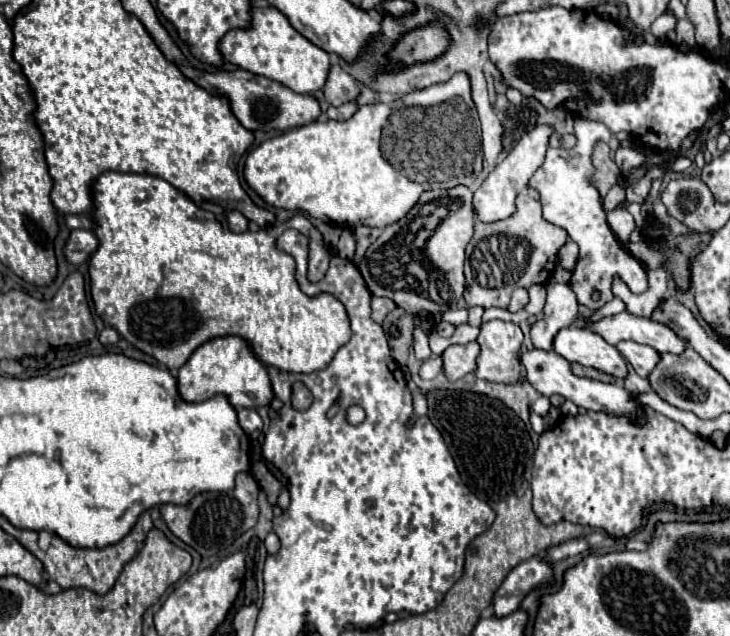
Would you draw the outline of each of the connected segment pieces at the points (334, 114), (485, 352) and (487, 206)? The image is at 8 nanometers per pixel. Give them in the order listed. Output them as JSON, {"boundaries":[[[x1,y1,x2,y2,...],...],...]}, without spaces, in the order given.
{"boundaries":[[[349,101,349,103,343,103,343,105,339,105,339,107,329,107,329,109,327,109,327,115,329,115,329,119,345,121,345,119,349,119,355,111,357,111,357,101]],[[501,319,481,323,481,331,477,337,481,351,477,357,475,375,491,383,517,383,521,377,521,365,517,361,521,341,523,333,515,323,507,323]],[[537,125,533,131,525,133,519,143,511,149,511,153,495,167,495,171,491,171,489,179,485,179,485,183,481,185,481,189,475,191,473,197,473,207,475,213,481,221,499,221,499,219,507,219,509,215,513,215,515,211,515,197,527,187,531,175,541,167,543,159,545,159,545,151,549,147,549,137,553,135,553,127,551,125]]]}

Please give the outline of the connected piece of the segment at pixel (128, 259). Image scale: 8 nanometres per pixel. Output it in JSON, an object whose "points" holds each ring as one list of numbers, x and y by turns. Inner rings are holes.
{"points":[[121,171,101,173,91,185,91,195,91,217,95,223,93,233,99,241,97,249,89,257,95,313,107,325,117,329,123,339,155,357,167,369,179,369,205,341,223,335,237,335,251,345,261,363,289,373,313,373,325,369,337,349,349,341,351,329,343,305,327,293,315,299,301,293,293,277,293,257,275,249,275,239,289,227,307,235,309,247,315,251,327,249,321,233,307,217,295,215,279,227,271,225,269,229,259,229,255,233,223,233,223,227,213,213,199,209,167,181,153,175]]}

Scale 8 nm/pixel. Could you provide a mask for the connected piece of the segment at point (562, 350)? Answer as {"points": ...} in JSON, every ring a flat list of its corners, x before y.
{"points":[[565,327,555,335,553,349,571,363,599,369,617,379,623,379,627,375,627,361,597,333,579,327]]}

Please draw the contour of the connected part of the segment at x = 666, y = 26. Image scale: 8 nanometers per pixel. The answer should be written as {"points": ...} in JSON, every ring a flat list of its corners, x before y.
{"points":[[663,13,663,15,659,15,659,17,653,21,653,25,651,25,651,33,653,33,657,39,663,39,669,31,675,29,675,23,677,23,677,19,675,19,673,15]]}

